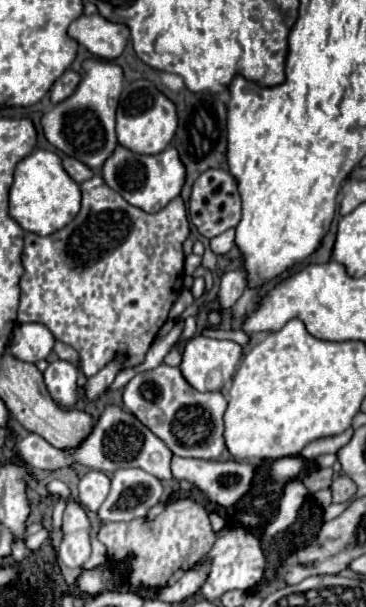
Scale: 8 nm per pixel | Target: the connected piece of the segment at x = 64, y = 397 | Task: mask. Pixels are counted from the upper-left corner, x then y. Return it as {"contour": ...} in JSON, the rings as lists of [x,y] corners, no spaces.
{"contour":[[[55,359],[49,363],[45,375],[45,385],[51,393],[51,397],[61,405],[61,407],[71,407],[77,403],[77,367],[69,361]]]}

